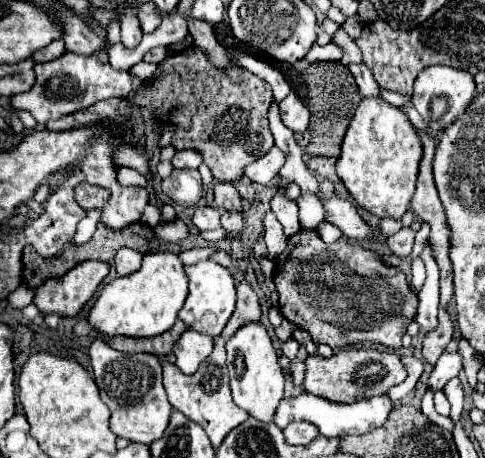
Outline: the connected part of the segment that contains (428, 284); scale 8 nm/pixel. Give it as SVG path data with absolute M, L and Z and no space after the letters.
M428 244L424 248L422 260L426 264L426 282L424 282L422 290L418 292L418 310L416 310L414 320L420 324L422 330L430 332L438 326L436 314L438 314L440 290L438 290L438 266L436 266L436 260L432 260L432 252L430 252Z

